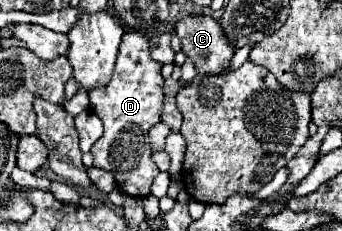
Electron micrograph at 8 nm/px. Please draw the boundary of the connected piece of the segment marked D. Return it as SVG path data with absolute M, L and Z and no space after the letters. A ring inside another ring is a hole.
M128 29L122 35L112 79L108 85L100 85L88 93L90 111L104 123L104 135L94 143L90 151L94 157L94 167L110 171L116 179L116 185L130 197L146 197L154 177L160 173L150 157L152 149L148 141L148 131L160 121L162 113L164 79L160 75L160 67L160 63L150 59L146 35Z

